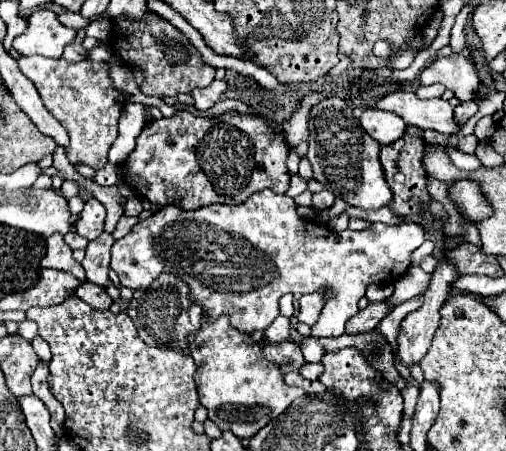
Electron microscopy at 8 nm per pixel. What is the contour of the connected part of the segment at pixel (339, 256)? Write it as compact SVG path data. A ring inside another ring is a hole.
M271 190L255 192L247 202L235 206L211 204L199 210L181 210L175 206L161 208L151 218L133 226L133 230L117 240L111 248L111 268L117 272L121 286L131 290L147 290L161 272L173 272L185 280L191 288L191 300L199 302L203 310L219 318L223 312L231 318L231 326L239 332L251 334L253 330L265 330L279 316L279 298L283 294L307 294L321 288L329 288L327 302L321 310L319 322L311 328L315 338L335 338L345 334L345 322L359 312L357 302L373 282L393 282L411 266L411 254L425 242L425 230L419 224L371 224L369 230L353 232L345 230L341 236L325 226L311 224L297 214L295 202L289 196L275 194Z

